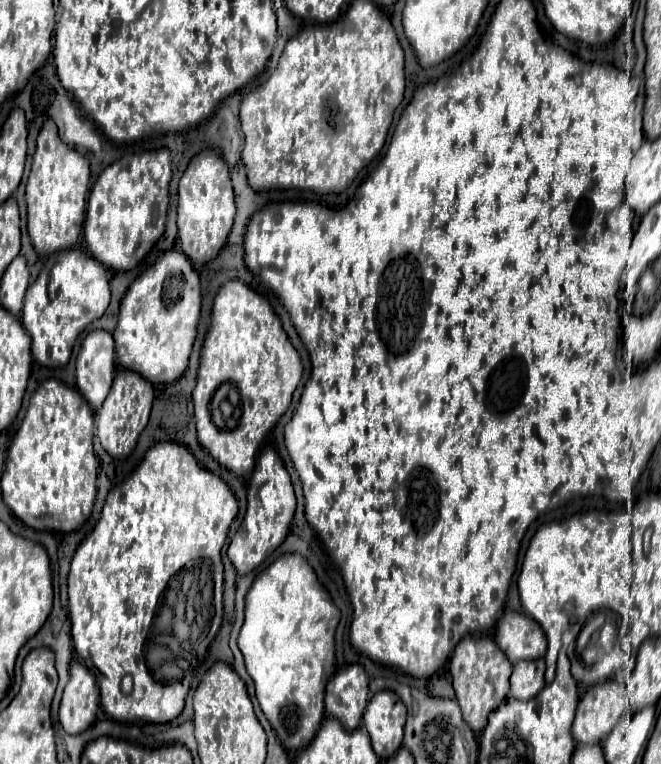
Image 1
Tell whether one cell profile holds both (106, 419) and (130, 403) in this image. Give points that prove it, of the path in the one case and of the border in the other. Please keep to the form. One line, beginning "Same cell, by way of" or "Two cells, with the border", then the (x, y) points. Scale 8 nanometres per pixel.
Same cell, by way of (122, 403)

